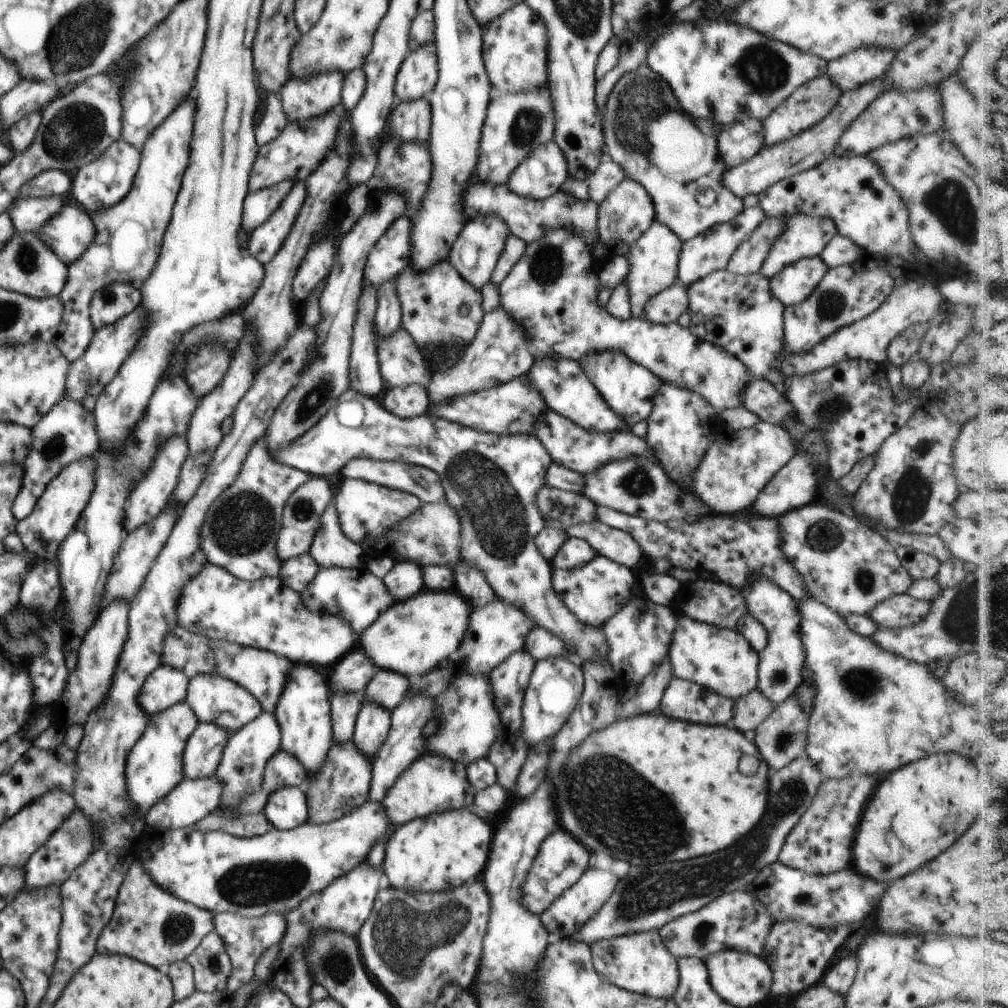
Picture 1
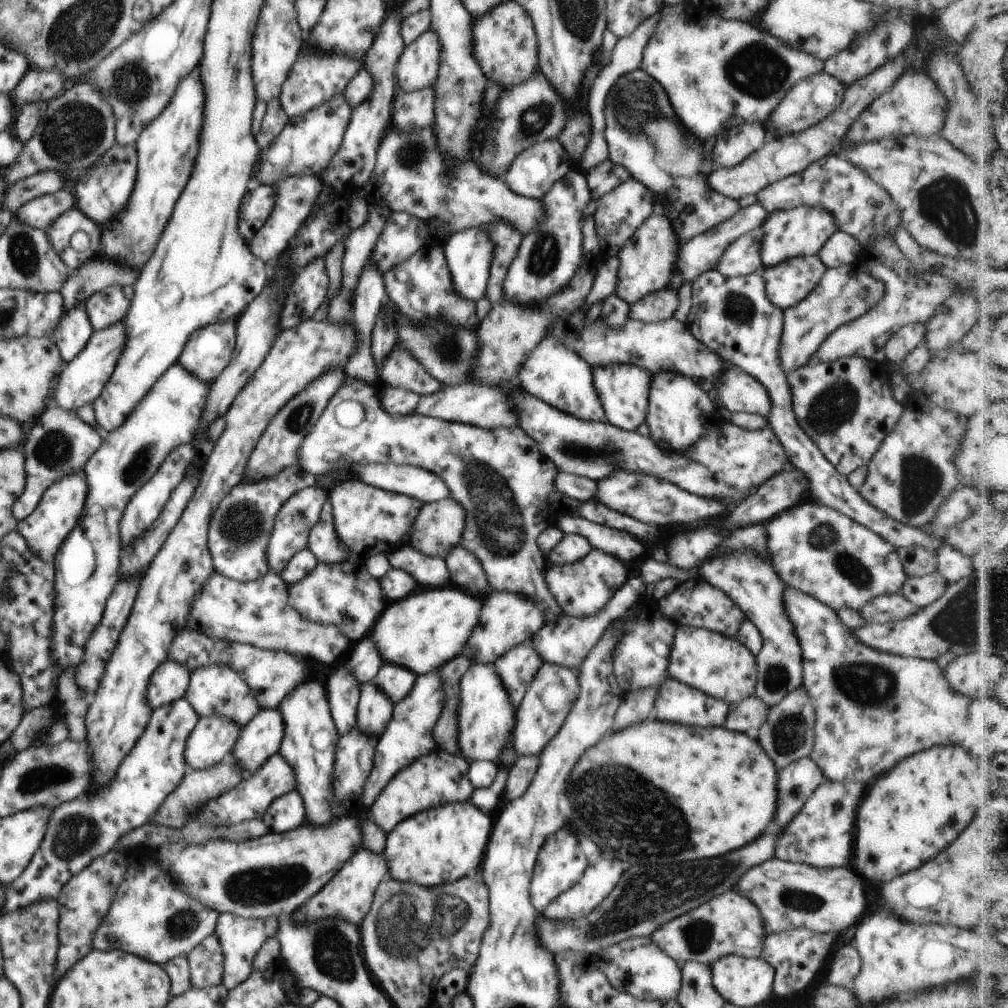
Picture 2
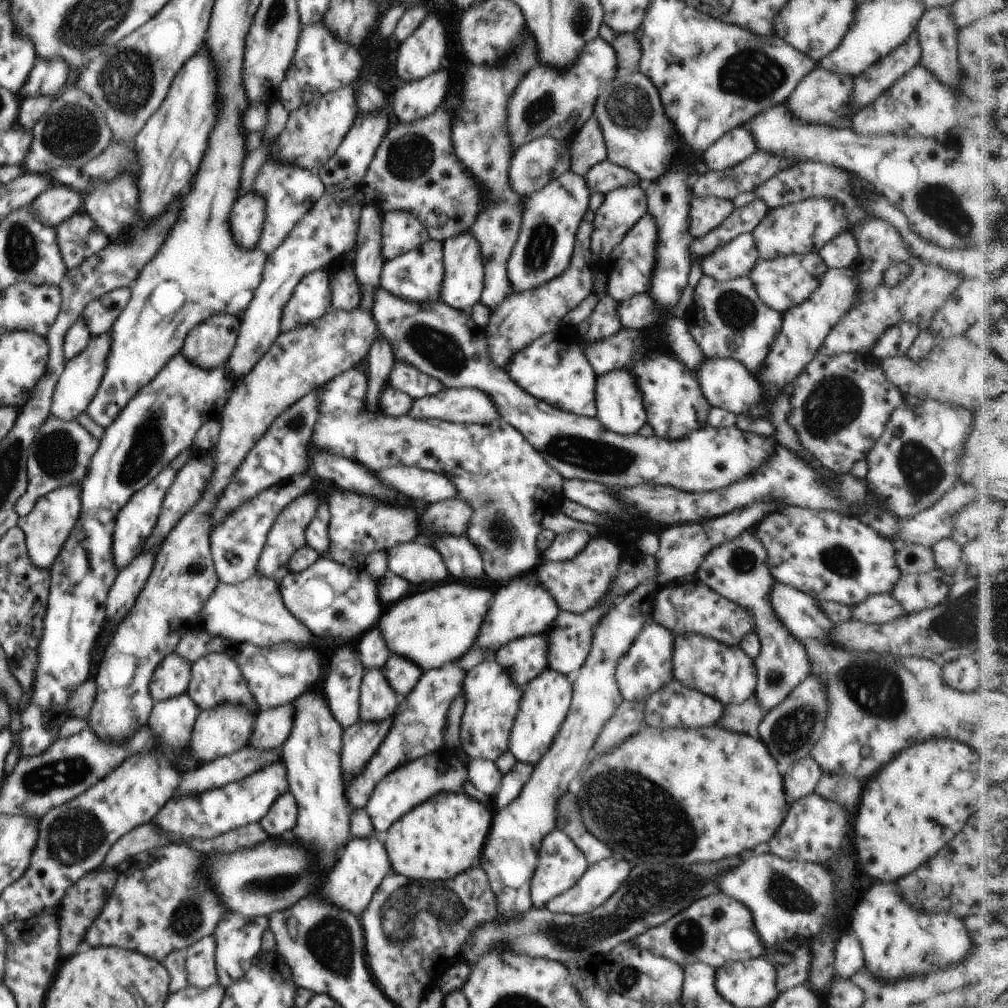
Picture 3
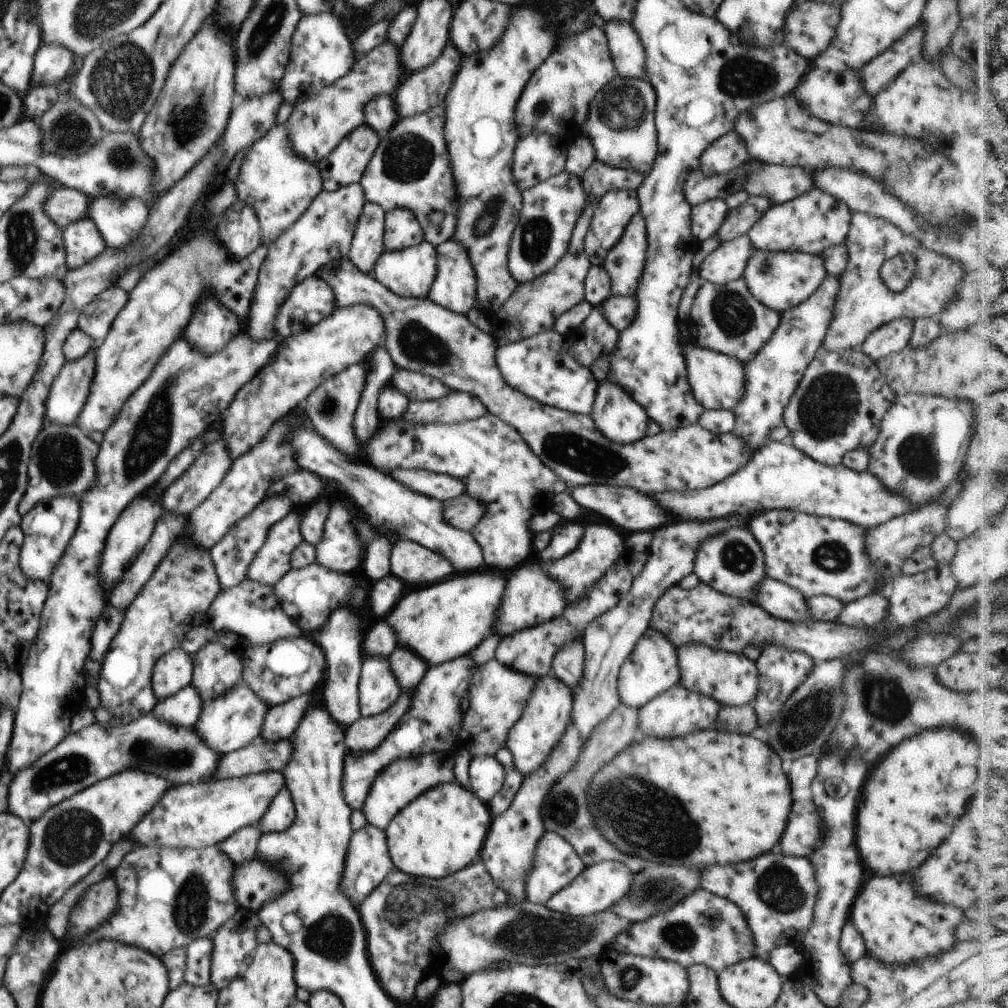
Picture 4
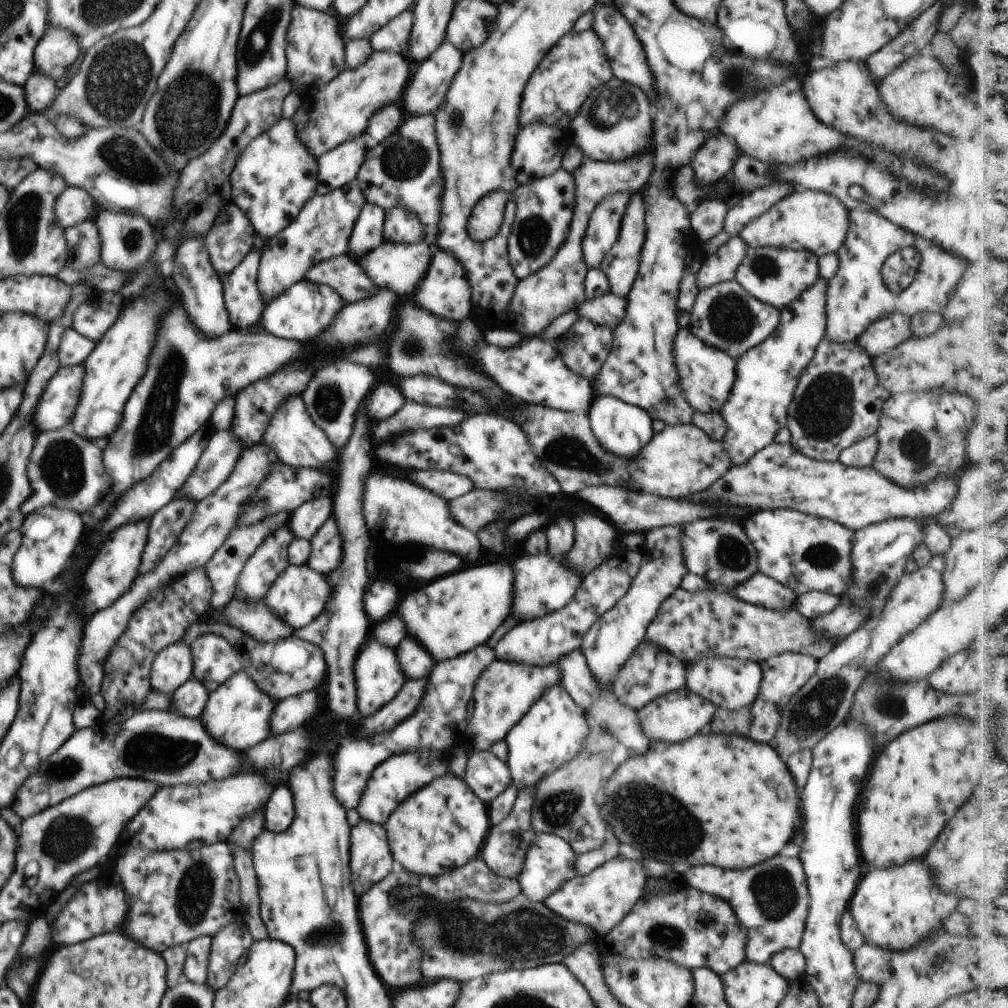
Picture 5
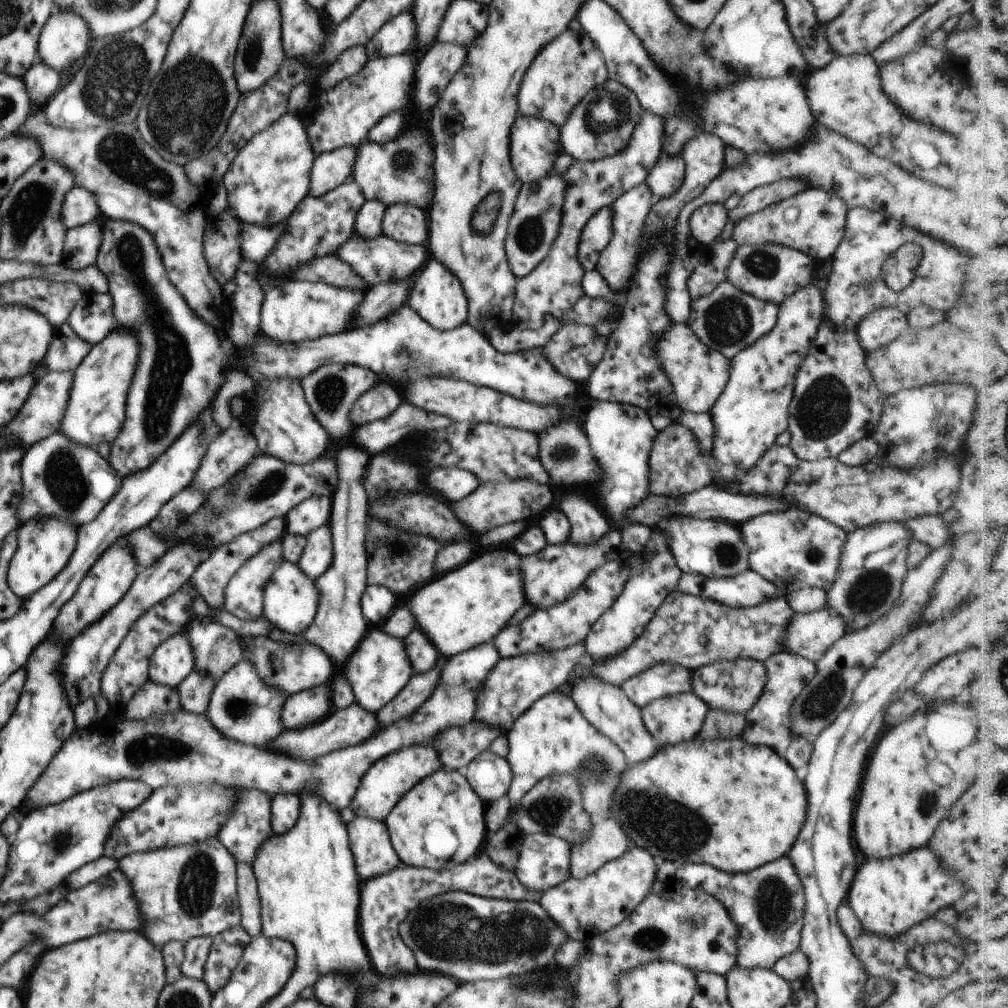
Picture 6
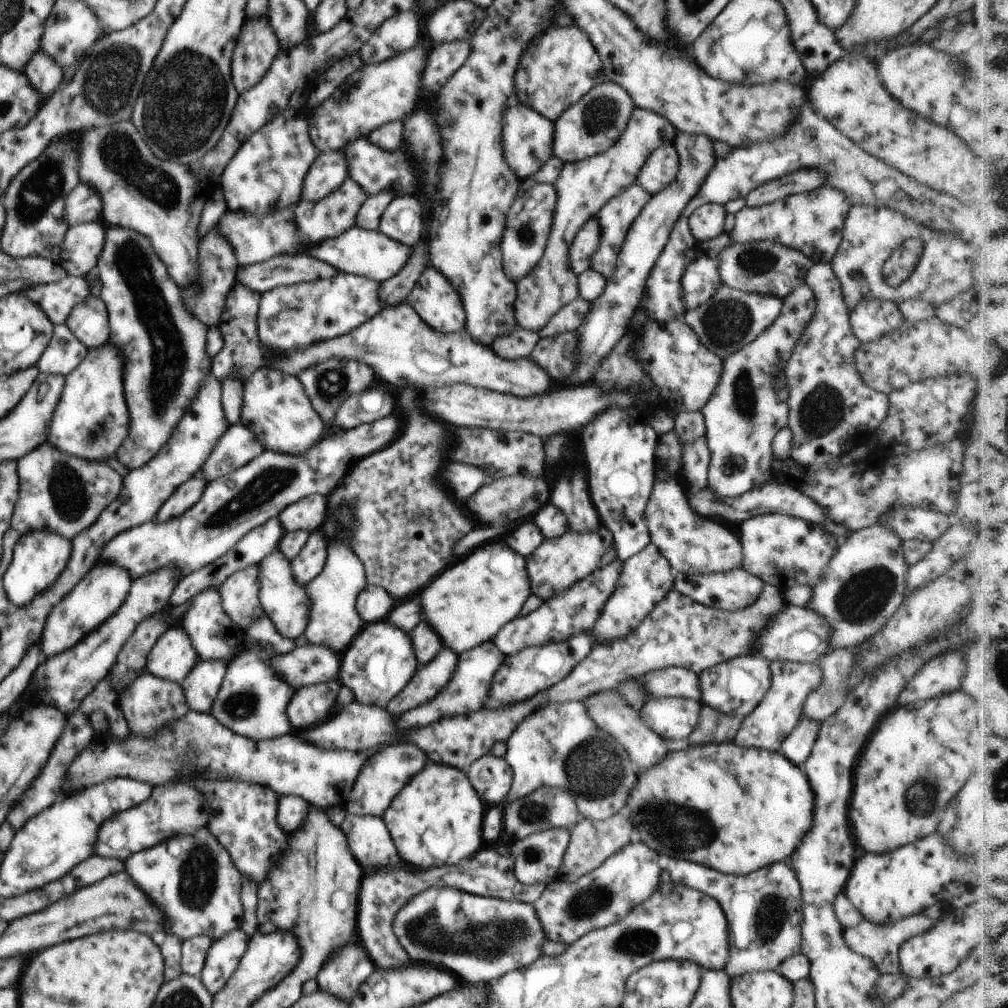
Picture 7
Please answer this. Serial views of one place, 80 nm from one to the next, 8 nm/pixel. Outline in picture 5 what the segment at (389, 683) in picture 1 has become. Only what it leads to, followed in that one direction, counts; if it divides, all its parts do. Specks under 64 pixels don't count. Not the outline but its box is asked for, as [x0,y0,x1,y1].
[396,640,436,680]

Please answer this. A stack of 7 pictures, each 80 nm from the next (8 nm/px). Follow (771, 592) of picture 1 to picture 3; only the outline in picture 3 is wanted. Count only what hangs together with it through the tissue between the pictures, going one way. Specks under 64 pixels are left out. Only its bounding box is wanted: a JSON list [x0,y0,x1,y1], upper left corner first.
[698,530,810,712]

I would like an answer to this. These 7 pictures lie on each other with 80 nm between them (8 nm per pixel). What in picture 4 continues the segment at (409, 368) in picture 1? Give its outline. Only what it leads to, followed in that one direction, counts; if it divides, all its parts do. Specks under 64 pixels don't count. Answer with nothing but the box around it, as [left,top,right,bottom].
[391,369,450,400]

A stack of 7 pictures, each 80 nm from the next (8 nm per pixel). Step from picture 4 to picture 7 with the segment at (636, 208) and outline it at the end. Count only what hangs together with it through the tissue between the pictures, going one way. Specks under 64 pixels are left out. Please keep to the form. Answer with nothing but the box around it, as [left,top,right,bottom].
[569,217,603,275]

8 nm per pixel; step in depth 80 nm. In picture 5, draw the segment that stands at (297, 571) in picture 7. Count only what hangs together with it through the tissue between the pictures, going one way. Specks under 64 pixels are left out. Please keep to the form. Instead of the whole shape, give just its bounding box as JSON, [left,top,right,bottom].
[306,515,342,575]

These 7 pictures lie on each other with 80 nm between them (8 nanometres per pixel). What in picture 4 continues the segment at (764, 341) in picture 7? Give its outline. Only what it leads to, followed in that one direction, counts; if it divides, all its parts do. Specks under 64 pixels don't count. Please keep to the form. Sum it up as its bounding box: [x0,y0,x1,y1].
[730,276,839,452]

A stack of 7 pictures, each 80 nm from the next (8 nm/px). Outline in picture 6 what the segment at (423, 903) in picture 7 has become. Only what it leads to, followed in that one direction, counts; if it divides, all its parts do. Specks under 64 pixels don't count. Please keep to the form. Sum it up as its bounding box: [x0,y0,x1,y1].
[399,891,570,984]

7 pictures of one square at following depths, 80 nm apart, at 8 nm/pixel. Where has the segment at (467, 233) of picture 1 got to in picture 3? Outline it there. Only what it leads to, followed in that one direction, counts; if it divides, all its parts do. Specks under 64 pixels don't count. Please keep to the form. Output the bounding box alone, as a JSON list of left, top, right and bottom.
[441,231,485,314]

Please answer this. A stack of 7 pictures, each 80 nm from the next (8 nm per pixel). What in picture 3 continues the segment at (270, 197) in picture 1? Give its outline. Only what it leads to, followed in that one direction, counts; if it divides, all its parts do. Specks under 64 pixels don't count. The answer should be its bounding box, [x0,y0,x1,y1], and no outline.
[232,191,267,248]

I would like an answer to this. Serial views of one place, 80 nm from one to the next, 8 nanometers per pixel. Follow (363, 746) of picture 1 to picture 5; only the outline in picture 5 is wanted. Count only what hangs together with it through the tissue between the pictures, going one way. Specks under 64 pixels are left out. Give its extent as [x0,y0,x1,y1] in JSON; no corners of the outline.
[354,640,406,718]

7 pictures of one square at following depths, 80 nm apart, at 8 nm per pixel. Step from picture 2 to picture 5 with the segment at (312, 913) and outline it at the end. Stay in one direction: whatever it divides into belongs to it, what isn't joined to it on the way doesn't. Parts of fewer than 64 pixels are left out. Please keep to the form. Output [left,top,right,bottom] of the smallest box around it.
[350,822,394,896]

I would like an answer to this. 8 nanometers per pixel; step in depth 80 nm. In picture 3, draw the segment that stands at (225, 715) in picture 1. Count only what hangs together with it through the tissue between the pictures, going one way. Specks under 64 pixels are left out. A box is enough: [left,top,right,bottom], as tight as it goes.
[186,652,258,711]

